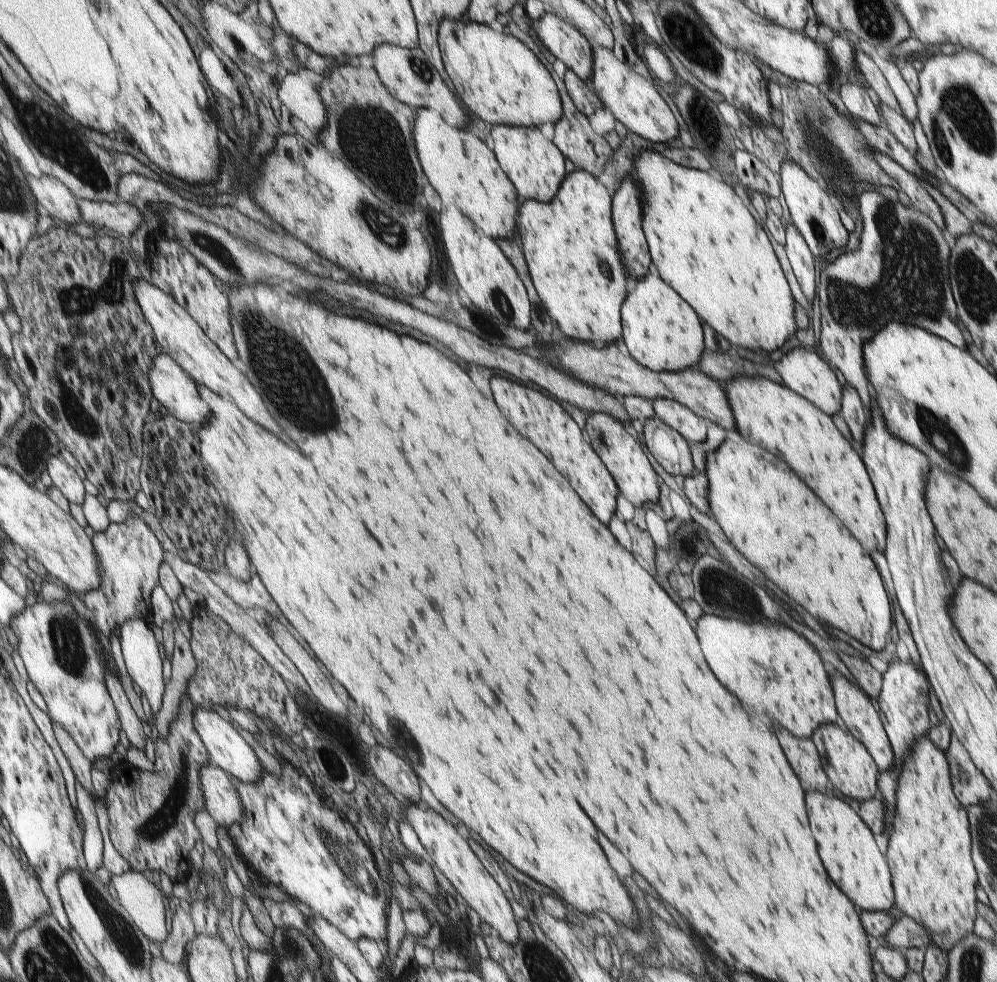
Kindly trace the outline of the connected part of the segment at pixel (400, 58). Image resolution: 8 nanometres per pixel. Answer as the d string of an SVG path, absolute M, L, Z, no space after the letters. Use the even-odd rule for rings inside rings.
M384 43L376 48L371 66L377 72L386 90L397 101L414 108L415 111L419 108L434 109L453 127L460 129L466 128L469 123L469 114L472 112L446 86L438 70L434 68L432 62L428 60L428 57L422 52L419 46L415 49L408 50L396 45Z

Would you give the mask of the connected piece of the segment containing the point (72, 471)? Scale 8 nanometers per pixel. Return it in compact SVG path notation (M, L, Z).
M62 454L50 458L47 466L53 484L60 488L71 502L83 506L88 498L88 492L78 470L64 460Z

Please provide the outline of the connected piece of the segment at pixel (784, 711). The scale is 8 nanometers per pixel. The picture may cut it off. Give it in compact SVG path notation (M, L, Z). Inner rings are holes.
M704 614L699 620L700 642L704 642L712 670L728 682L728 690L736 690L744 698L742 704L752 704L758 712L764 710L801 739L810 739L820 725L840 721L828 666L803 636L774 628L774 623L745 623Z

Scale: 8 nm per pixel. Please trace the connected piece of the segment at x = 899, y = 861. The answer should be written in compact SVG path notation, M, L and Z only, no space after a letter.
M928 736L920 737L904 759L898 782L887 856L894 877L895 905L903 916L914 919L927 930L932 945L948 954L964 936L973 932L972 918L977 919L974 888L979 875L970 858L970 816L966 816L966 810L954 794L946 754L936 748Z

